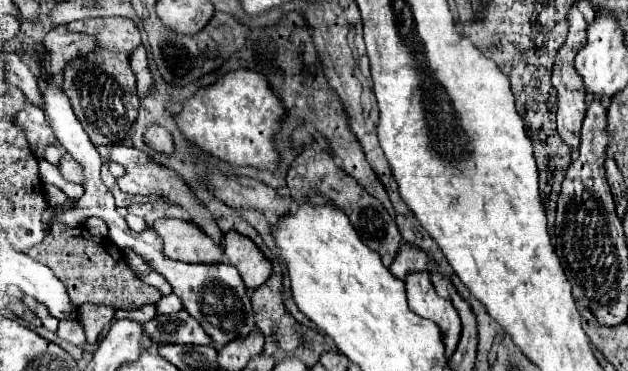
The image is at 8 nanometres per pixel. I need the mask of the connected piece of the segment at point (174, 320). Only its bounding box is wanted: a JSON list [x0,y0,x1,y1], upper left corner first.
[145,309,211,347]

